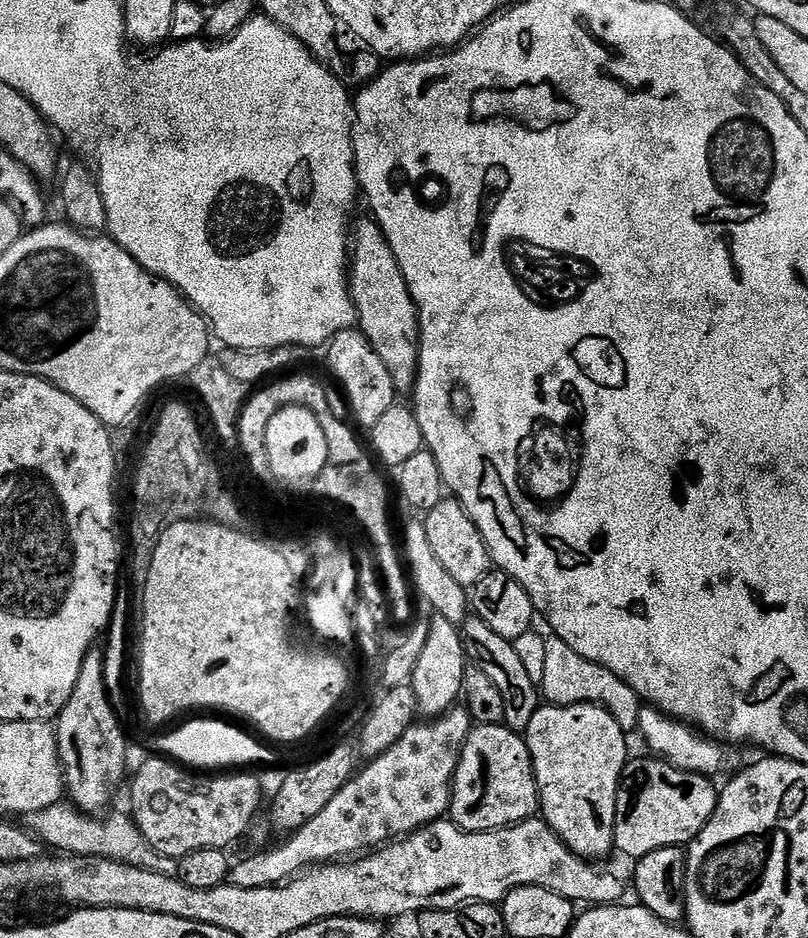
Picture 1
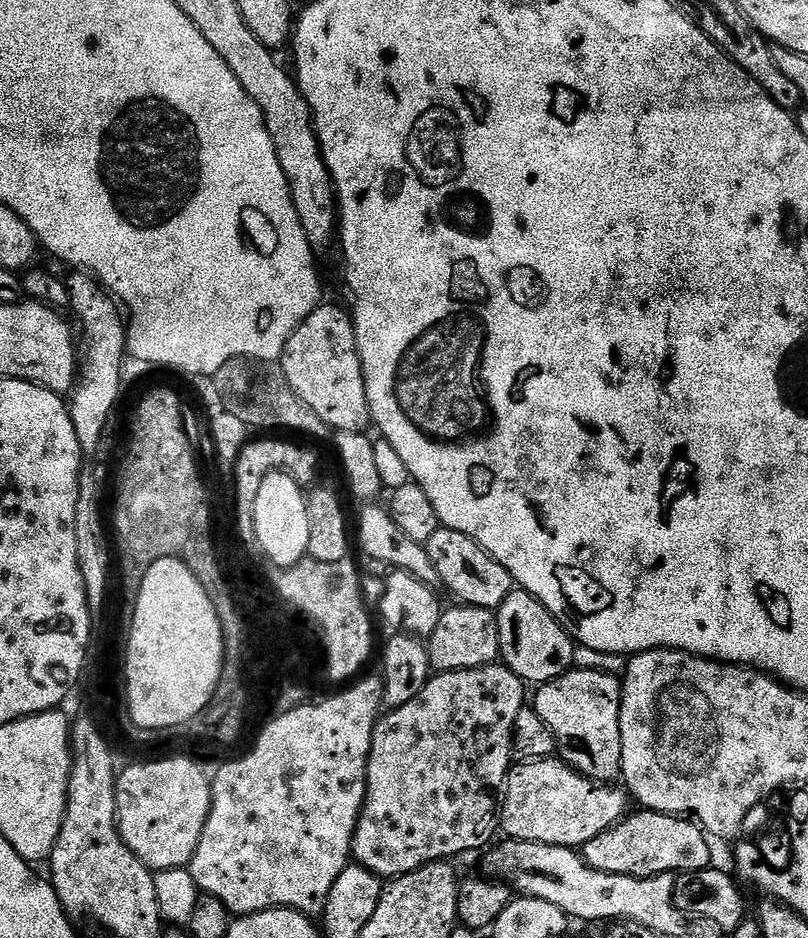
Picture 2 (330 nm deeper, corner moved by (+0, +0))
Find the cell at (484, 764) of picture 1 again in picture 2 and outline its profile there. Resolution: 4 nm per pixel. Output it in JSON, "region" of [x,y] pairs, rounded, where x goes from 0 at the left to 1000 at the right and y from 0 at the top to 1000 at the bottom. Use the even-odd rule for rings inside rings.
{"region":[[[692,808],[644,812],[629,824],[616,878],[623,890],[636,896],[717,905],[772,873],[772,860],[780,857],[780,853],[769,844],[756,835],[739,836],[736,832],[712,823]]]}

